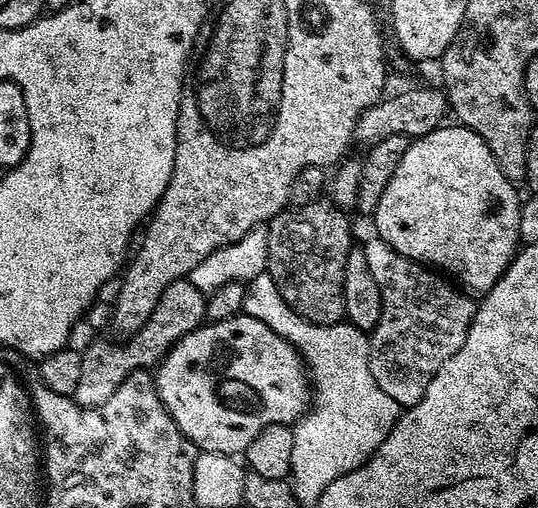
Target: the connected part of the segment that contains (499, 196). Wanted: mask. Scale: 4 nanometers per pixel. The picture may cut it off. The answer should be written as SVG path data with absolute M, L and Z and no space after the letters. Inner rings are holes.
M461 123L450 124L443 124L441 129L411 140L408 151L404 151L404 159L400 159L400 167L396 167L396 175L392 175L388 187L384 190L384 195L380 195L380 203L372 215L372 221L378 228L375 229L377 236L381 237L384 243L388 243L388 247L392 247L400 255L413 261L420 261L427 267L433 267L435 270L449 275L459 286L465 287L471 294L485 295L506 274L506 268L510 266L511 261L519 252L520 196L518 197L517 191L514 190L517 189L515 182L508 180L504 171L500 171L500 167L496 167L496 159L492 159L492 151L488 151L488 143L484 143L484 139L480 139L480 135L476 135L476 131L467 129L465 125Z

